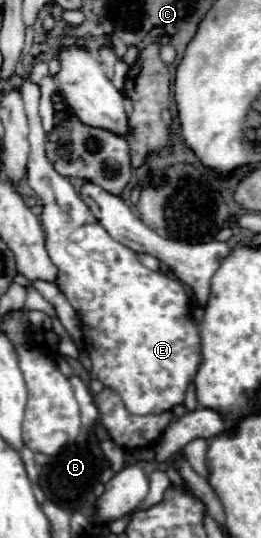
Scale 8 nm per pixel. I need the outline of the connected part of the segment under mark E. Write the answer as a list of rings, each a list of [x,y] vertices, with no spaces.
[[[24,76],[22,84],[24,106],[30,124],[30,158],[28,158],[28,184],[42,202],[42,226],[46,232],[46,250],[52,264],[58,268],[56,286],[70,300],[72,308],[82,320],[82,336],[92,360],[92,378],[98,378],[104,386],[114,388],[126,408],[132,414],[158,414],[170,410],[174,404],[184,402],[188,384],[192,382],[200,364],[200,336],[196,324],[190,320],[188,298],[182,282],[168,278],[166,274],[144,268],[136,254],[110,238],[110,234],[98,224],[88,206],[80,200],[68,178],[60,176],[44,154],[44,128],[38,114],[40,86]]]

